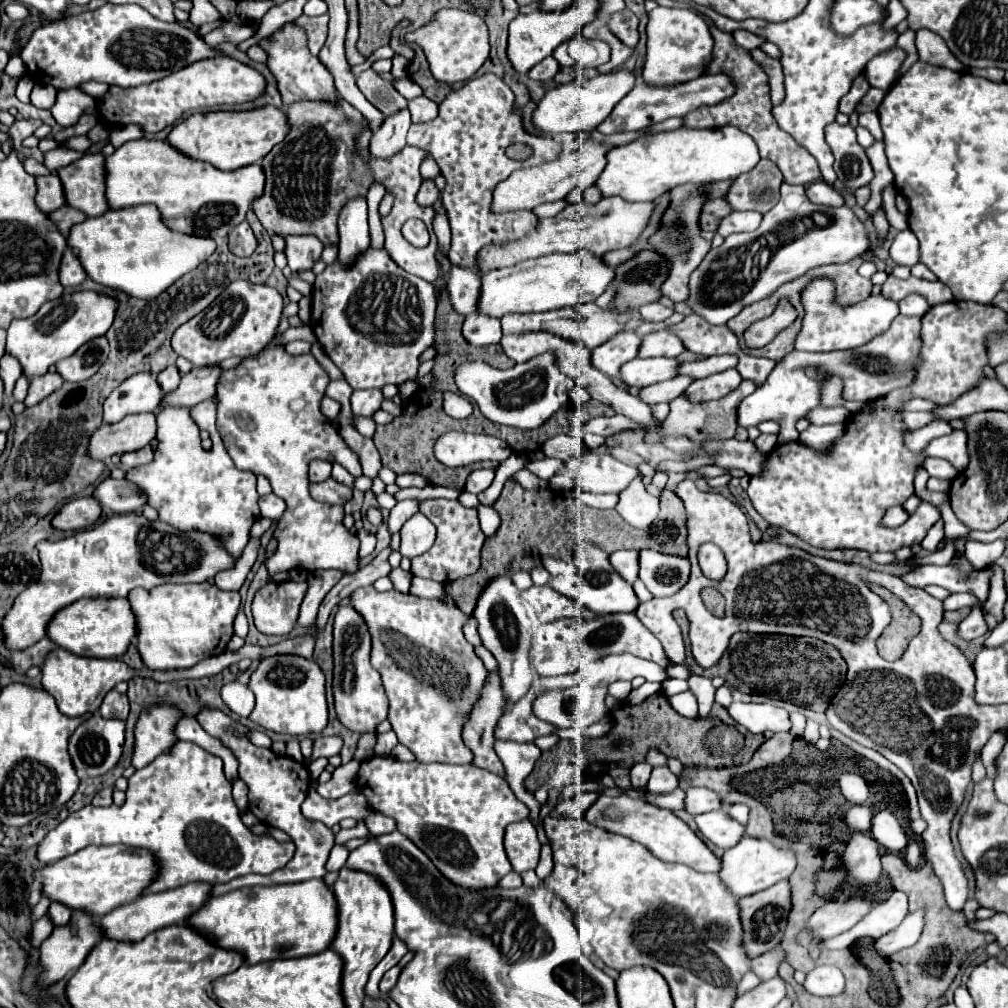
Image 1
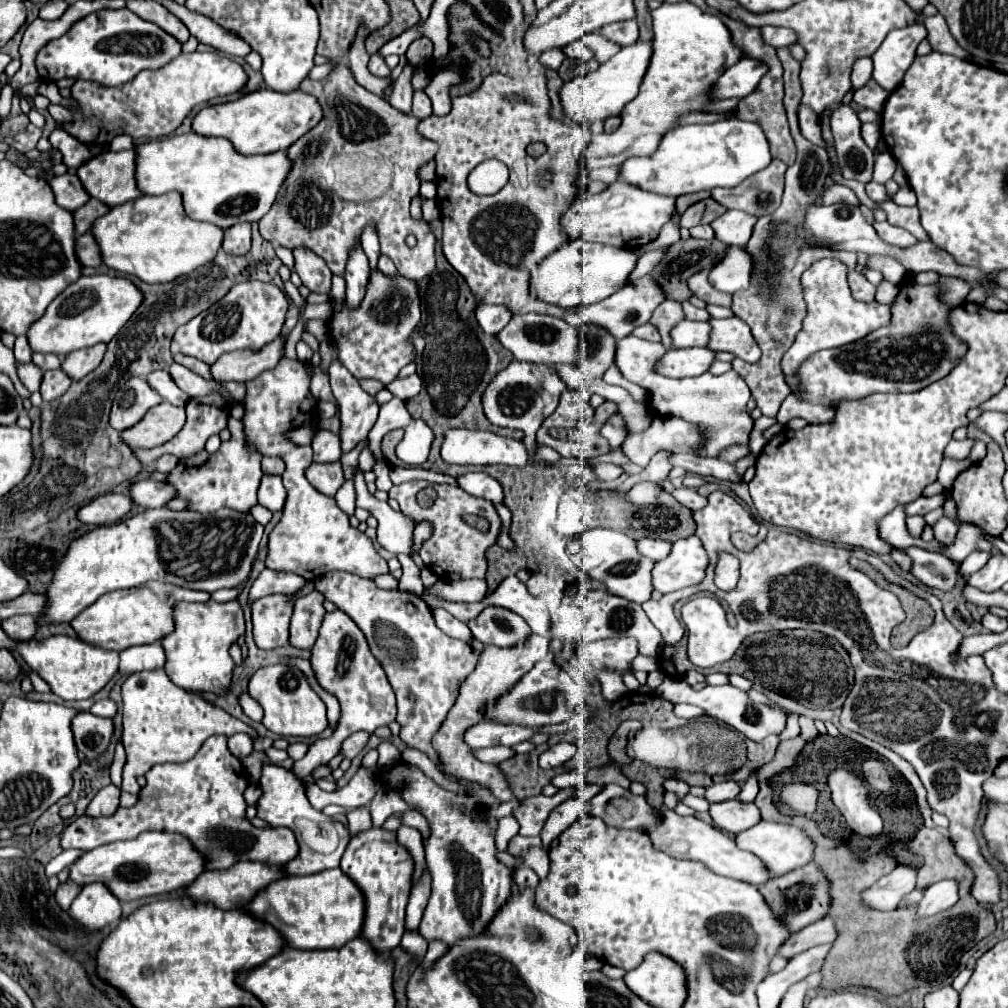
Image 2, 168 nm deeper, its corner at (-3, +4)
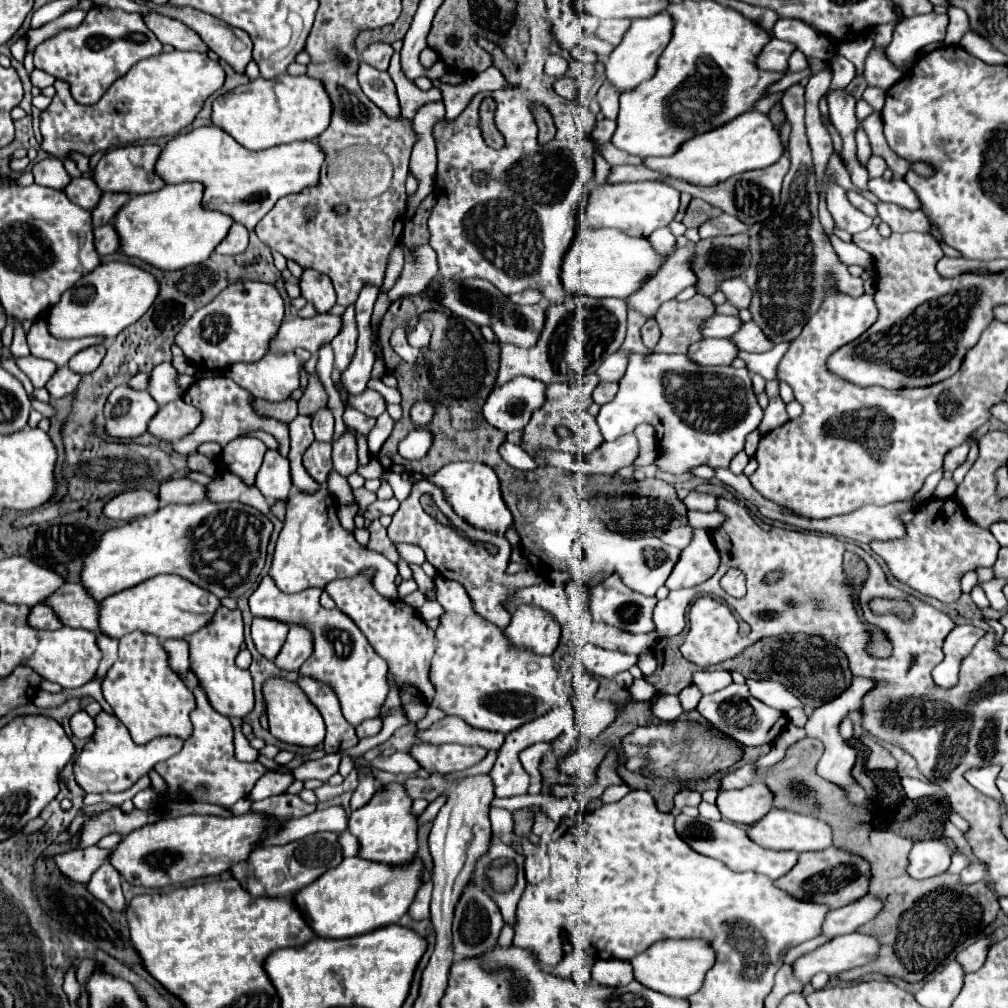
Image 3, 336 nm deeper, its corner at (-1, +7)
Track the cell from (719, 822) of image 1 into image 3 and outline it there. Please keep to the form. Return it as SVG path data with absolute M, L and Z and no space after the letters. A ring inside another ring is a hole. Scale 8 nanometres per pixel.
M763 782L741 790L721 790L717 798L721 816L737 824L755 824L773 808L773 792Z

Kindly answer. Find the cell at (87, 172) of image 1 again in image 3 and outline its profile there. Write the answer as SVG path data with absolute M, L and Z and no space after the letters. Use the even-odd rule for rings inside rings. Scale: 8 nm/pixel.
M129 144L115 150L109 150L101 156L99 164L93 170L95 182L103 192L127 192L127 194L147 194L161 190L165 180L155 172L157 158L161 154L161 146L157 144Z

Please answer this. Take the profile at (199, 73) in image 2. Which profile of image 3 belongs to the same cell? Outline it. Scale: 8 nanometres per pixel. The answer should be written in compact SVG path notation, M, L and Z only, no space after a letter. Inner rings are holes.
M161 52L137 62L125 76L115 80L97 104L77 104L69 92L69 84L55 80L57 94L47 110L41 112L41 148L55 158L69 158L71 152L93 156L95 152L137 140L173 136L193 124L203 102L225 82L219 62L199 52Z

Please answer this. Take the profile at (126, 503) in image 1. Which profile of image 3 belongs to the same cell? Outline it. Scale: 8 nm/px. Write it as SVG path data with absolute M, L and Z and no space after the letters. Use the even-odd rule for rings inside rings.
M179 478L179 480L167 480L159 488L159 498L163 504L169 502L181 502L181 504L193 504L193 502L203 502L207 500L207 486L197 484L189 478Z

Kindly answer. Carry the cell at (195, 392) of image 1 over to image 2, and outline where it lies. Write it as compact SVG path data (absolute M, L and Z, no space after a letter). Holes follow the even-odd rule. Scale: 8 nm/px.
M277 337L275 341L267 343L259 351L231 351L223 353L213 365L211 365L211 377L219 383L223 381L251 381L261 371L273 369L277 361L283 355L283 343L285 339Z

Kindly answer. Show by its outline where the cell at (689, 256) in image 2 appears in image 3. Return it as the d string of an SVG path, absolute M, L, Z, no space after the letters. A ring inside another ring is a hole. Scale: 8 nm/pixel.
M749 234L719 236L695 244L693 270L697 274L697 292L711 296L721 280L739 278L749 268Z

